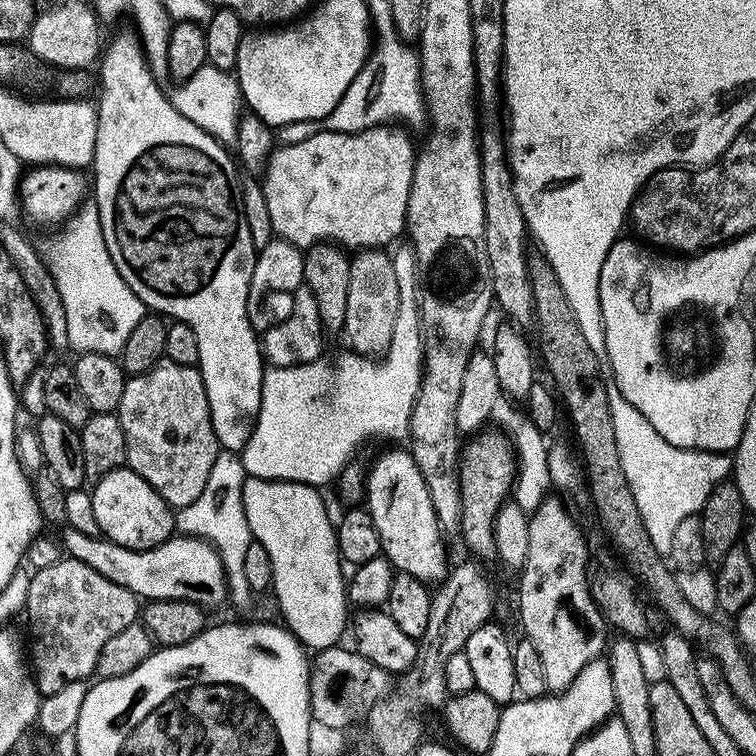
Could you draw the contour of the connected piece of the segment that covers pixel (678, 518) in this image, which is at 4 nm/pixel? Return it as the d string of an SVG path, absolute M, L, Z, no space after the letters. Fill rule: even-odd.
M615 386L608 388L608 402L622 470L633 491L634 502L638 502L638 514L642 514L642 522L646 526L646 534L650 534L654 542L654 550L667 554L671 534L681 524L682 518L700 513L714 486L729 479L728 471L732 468L733 457L722 452L679 448L666 442L666 438L662 438L662 434L658 434L658 430L646 422L642 413L634 410L626 398L622 398Z

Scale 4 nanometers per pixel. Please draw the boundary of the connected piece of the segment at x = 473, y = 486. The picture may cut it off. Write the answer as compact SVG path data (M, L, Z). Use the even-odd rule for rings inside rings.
M496 431L496 434L486 434L487 432L480 432L476 435L473 435L469 440L471 440L469 443L468 441L465 443L465 446L463 447L463 450L461 451L461 461L458 465L458 471L460 474L460 493L462 494L462 514L464 515L462 519L460 519L460 531L459 535L461 537L464 536L464 544L466 547L469 548L471 555L476 558L484 558L480 556L492 556L493 553L496 551L495 546L495 516L496 512L499 511L502 504L505 503L509 499L509 496L511 495L511 492L513 491L513 487L515 485L516 479L517 479L517 471L518 471L518 461L517 461L517 455L514 451L513 443L511 442L511 439L503 432L503 431Z

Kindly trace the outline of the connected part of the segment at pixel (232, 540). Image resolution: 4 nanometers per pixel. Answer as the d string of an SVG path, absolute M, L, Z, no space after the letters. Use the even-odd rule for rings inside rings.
M221 450L218 458L214 462L214 470L210 470L210 482L206 482L206 490L190 502L190 506L179 509L174 516L174 524L183 535L197 536L199 540L204 540L215 548L220 561L224 567L224 575L228 578L228 600L236 603L238 607L244 608L252 600L252 584L248 581L248 576L244 571L248 568L248 547L253 547L254 541L252 531L246 522L246 514L242 506L243 482L246 477L244 461L235 452Z

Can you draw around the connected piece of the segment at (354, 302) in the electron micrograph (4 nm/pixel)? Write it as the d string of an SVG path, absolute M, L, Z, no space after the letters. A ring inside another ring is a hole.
M365 248L351 257L350 290L346 305L346 322L343 335L352 343L351 351L362 356L383 357L394 338L394 322L398 322L398 278L394 275L394 262L387 251L379 248Z

